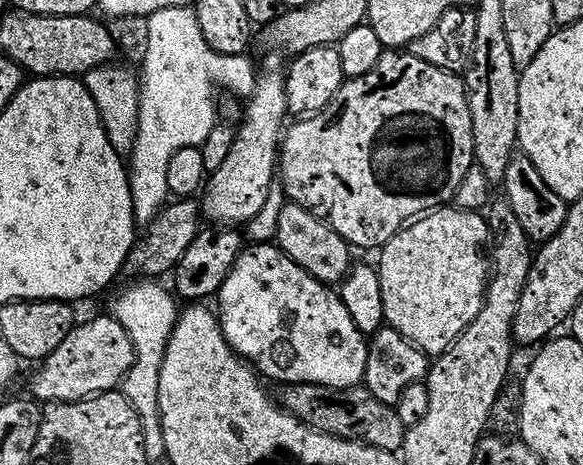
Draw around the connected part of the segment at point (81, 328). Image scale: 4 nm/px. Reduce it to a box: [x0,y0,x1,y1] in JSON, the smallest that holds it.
[31,316,136,405]

